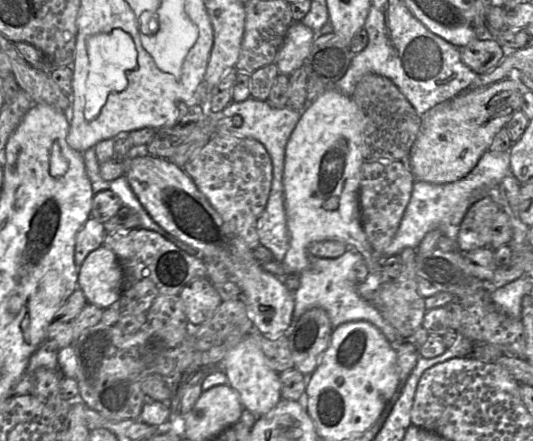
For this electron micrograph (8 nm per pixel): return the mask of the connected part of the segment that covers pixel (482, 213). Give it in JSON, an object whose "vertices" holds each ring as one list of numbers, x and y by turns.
{"vertices":[[490,195,473,203,458,229,456,239,458,250,470,252,478,248,490,247,491,225,500,210,500,205]]}

